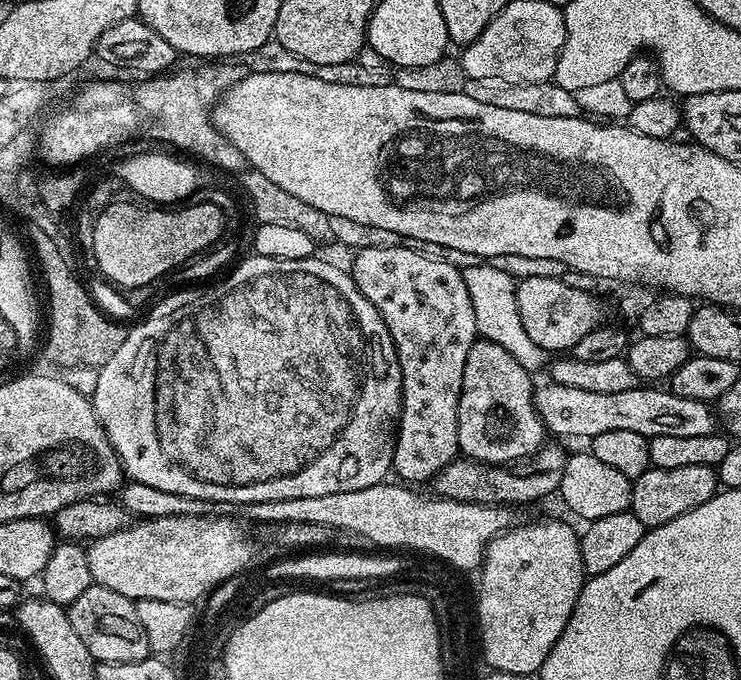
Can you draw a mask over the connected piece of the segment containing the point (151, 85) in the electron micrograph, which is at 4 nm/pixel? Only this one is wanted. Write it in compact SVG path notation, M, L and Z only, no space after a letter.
M244 53L241 57L226 58L220 60L198 60L195 61L192 68L180 68L151 75L150 77L141 79L142 82L134 88L133 96L136 106L136 121L131 130L132 139L139 139L142 136L154 142L168 144L180 150L190 152L196 157L226 171L242 174L249 169L249 162L245 158L242 150L238 150L233 143L230 143L226 137L217 130L215 121L212 117L212 111L215 109L217 101L223 96L228 88L232 88L242 78L248 76L251 67L254 64L250 60L250 55Z

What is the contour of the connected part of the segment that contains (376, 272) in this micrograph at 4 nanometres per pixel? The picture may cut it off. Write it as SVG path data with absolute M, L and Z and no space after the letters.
M401 246L399 248L362 248L355 253L356 261L350 265L350 271L354 282L362 294L369 302L380 311L380 317L386 322L386 326L392 335L392 341L398 354L398 362L402 370L402 398L400 399L400 419L396 429L396 445L392 451L392 472L395 473L401 481L407 482L412 486L424 486L427 482L435 481L436 475L451 460L457 459L460 452L460 443L458 442L458 402L462 394L462 370L466 370L466 354L470 354L470 346L478 338L476 330L476 319L474 318L474 302L470 302L470 290L466 290L463 271L458 267L455 268L448 260L435 260L432 256L427 256L424 252L419 252L419 247Z

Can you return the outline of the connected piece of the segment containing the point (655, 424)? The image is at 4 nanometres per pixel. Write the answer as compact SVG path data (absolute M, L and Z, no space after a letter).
M545 382L535 389L534 403L545 429L556 436L591 438L606 434L606 430L630 430L649 438L662 434L691 438L717 431L718 420L709 405L694 402L694 398L678 398L678 394L660 388L663 387L637 386L619 394L598 394L594 390Z

